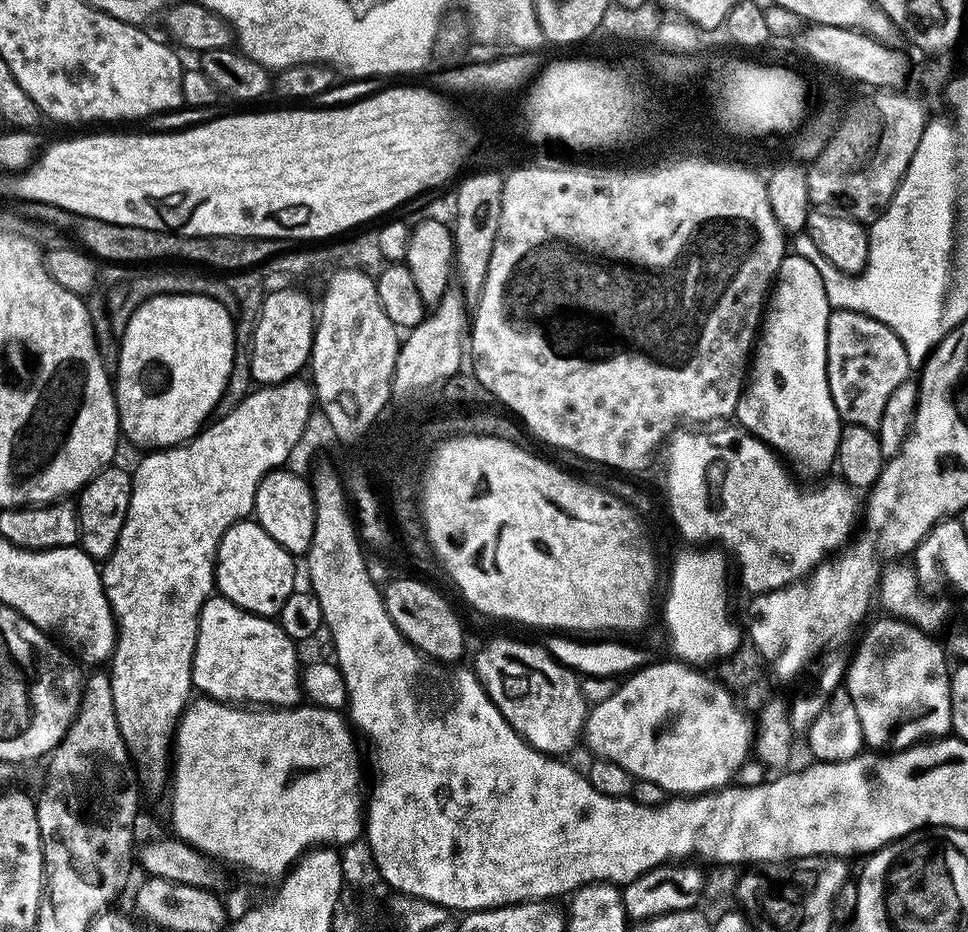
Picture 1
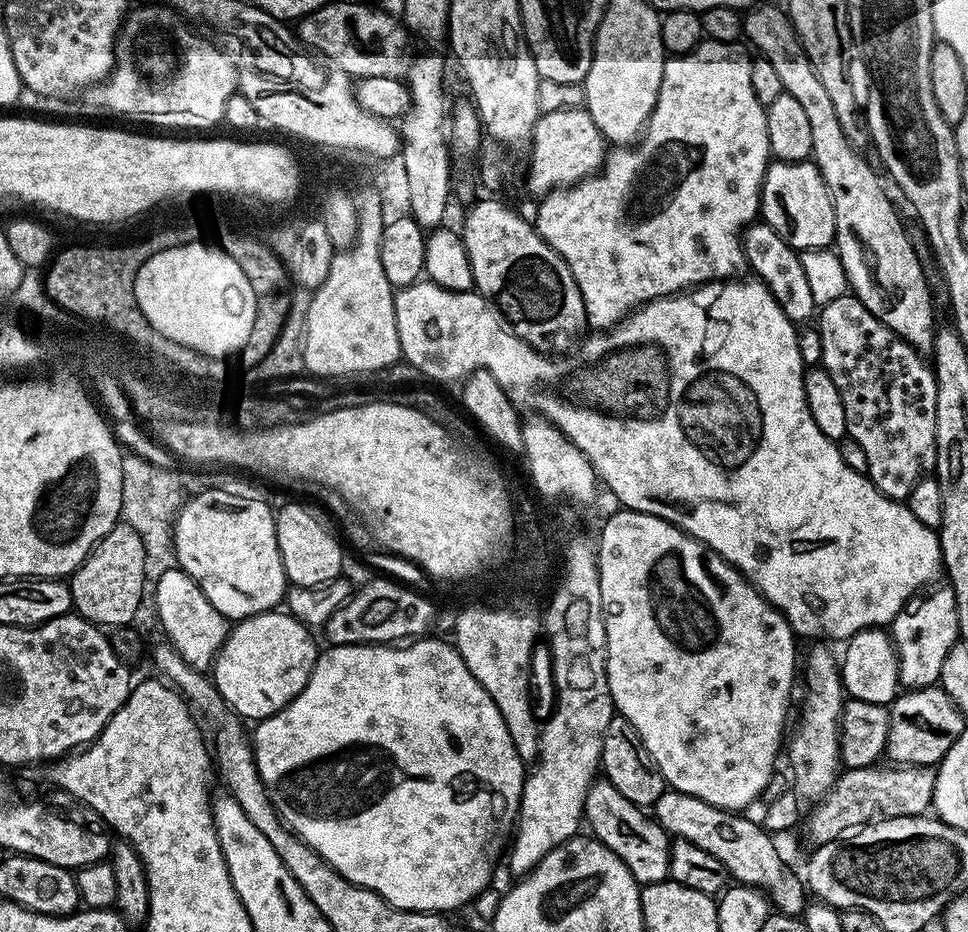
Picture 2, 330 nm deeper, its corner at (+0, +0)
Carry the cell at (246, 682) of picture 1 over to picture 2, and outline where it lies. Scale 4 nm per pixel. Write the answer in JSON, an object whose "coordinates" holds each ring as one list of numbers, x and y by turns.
{"coordinates":[[180,567,166,570,155,580,156,616,164,627,167,643,178,650,180,657,191,668,208,670,213,660,220,653,220,647,228,637,230,621,223,616,213,604,208,601,206,594,196,585,194,578,187,576]]}

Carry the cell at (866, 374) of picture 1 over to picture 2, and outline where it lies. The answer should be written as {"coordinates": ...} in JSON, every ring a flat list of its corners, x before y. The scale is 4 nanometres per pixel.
{"coordinates":[[845,294,823,305,819,318,820,360,840,395,847,435,866,450,866,475,882,495,907,501,918,481,936,467,933,369,921,353,874,318,855,295]]}

